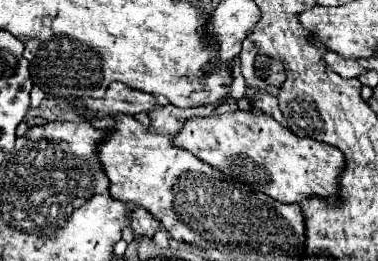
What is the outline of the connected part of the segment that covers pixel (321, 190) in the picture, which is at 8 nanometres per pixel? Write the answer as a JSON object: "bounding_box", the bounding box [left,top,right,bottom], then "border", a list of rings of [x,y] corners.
{"bounding_box":[173,109,345,203],"border":[[[237,109],[225,115],[213,113],[209,117],[191,117],[173,137],[173,143],[225,175],[247,183],[255,191],[261,191],[281,203],[299,203],[309,195],[319,195],[329,201],[331,197],[335,199],[337,177],[345,165],[343,153],[333,145],[309,137],[297,137],[271,115],[263,111],[251,113],[251,109]]]}

